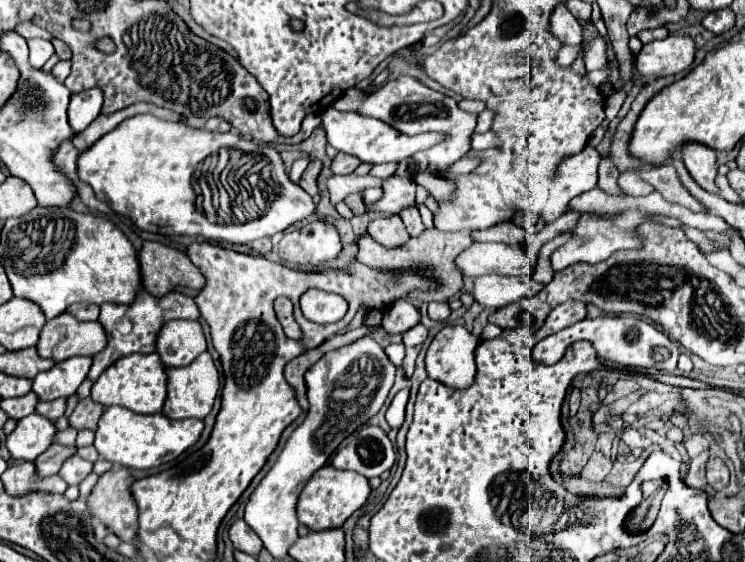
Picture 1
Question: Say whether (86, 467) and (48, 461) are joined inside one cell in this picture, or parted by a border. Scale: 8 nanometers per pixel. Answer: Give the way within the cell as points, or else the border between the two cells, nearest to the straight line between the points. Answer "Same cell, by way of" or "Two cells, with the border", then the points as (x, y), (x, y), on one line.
Two cells, with the border (58, 475), (59, 470), (63, 465), (63, 462), (65, 462), (65, 460), (67, 460), (69, 456), (72, 456), (73, 454), (77, 453)

